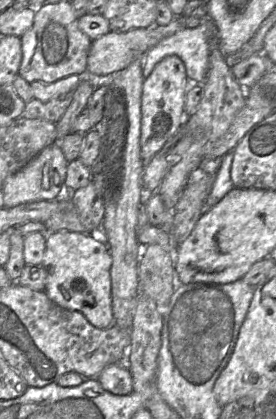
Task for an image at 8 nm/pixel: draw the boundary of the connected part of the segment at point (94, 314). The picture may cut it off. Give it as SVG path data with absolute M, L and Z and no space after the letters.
M59 231L46 235L46 250L42 265L47 271L45 292L58 305L82 312L85 317L97 328L108 328L114 323L112 311L112 284L111 267L112 256L107 243L103 240L103 232L80 233Z

